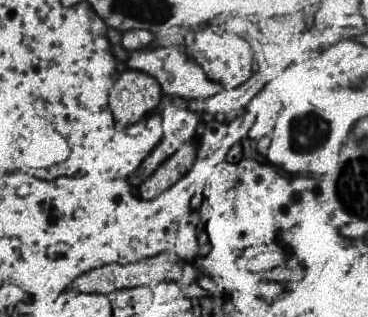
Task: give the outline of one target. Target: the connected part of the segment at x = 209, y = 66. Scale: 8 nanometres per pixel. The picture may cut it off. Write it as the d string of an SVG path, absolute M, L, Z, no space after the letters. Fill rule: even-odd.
M206 26L206 28L198 30L190 54L204 68L204 72L208 74L210 80L218 80L218 82L228 84L232 88L244 84L252 76L254 58L252 58L250 44L244 38L240 38L240 36L232 34L232 32L224 32L224 30L216 28L216 26Z

